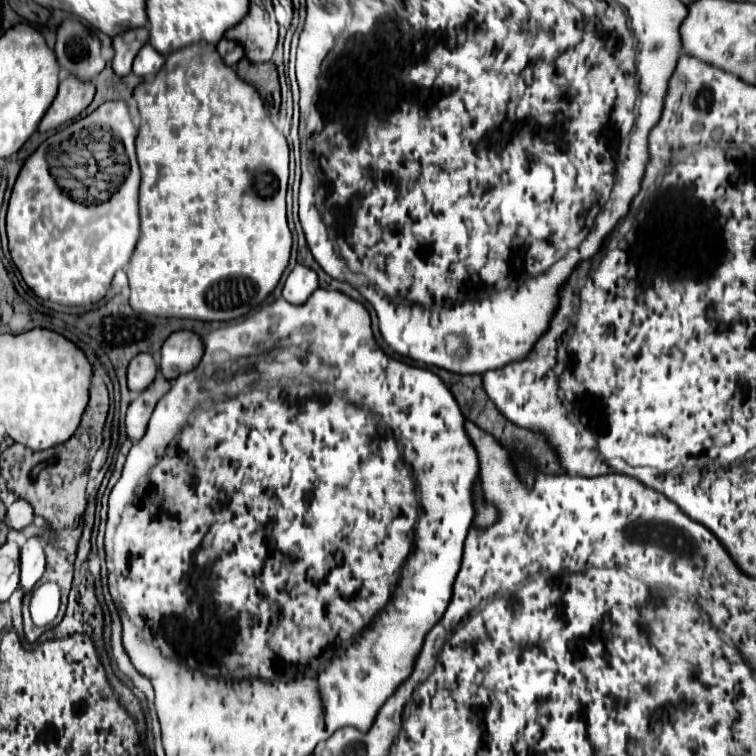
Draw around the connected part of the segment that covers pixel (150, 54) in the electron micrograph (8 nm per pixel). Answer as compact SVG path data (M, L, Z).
M145 44L145 48L141 48L141 52L137 54L137 58L133 62L133 74L141 76L141 78L155 76L163 64L165 64L165 56L155 52L149 44Z

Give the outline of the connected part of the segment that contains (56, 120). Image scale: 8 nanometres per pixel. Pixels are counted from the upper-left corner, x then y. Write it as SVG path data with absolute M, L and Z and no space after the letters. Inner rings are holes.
M67 76L59 84L59 94L55 96L51 108L45 112L39 132L45 134L49 130L55 130L63 126L65 122L75 120L93 100L95 86L91 82L79 82L73 76Z

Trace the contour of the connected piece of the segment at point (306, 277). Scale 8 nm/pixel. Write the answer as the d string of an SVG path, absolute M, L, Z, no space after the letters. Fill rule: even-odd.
M297 264L291 274L287 276L285 280L285 286L283 286L283 298L291 304L303 304L311 294L313 290L319 286L317 282L317 274L309 268L309 266L303 266L303 264Z

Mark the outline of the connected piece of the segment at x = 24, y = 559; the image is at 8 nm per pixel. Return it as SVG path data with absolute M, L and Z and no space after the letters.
M33 536L21 548L21 582L19 582L19 590L23 594L31 592L33 586L41 580L43 572L45 572L43 540L39 536Z

